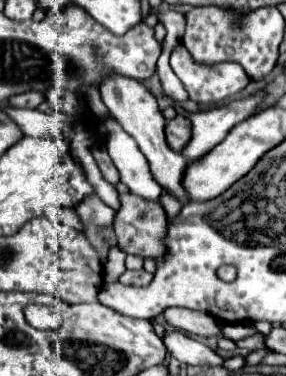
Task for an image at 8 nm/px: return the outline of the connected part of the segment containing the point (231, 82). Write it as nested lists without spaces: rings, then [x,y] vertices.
[[[180,43],[174,47],[172,55],[170,55],[170,67],[172,71],[178,75],[178,79],[184,83],[188,95],[192,101],[196,101],[198,105],[212,105],[212,103],[220,103],[222,99],[228,99],[234,95],[234,88],[243,88],[249,84],[250,78],[240,65],[234,61],[222,61],[222,63],[196,63],[194,57],[190,55],[190,51]]]

